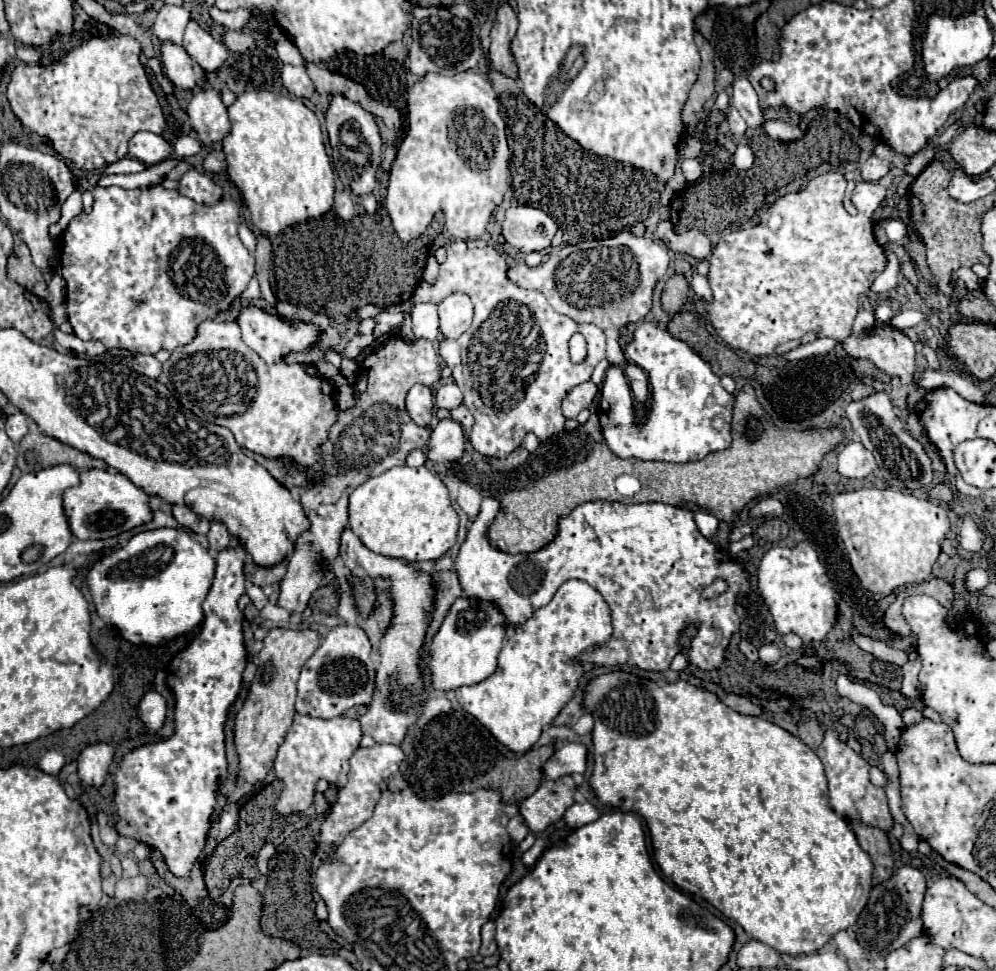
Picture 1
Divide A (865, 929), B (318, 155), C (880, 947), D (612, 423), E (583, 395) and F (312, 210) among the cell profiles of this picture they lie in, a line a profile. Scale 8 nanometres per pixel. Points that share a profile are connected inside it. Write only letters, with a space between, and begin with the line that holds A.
A C
B F
D
E

